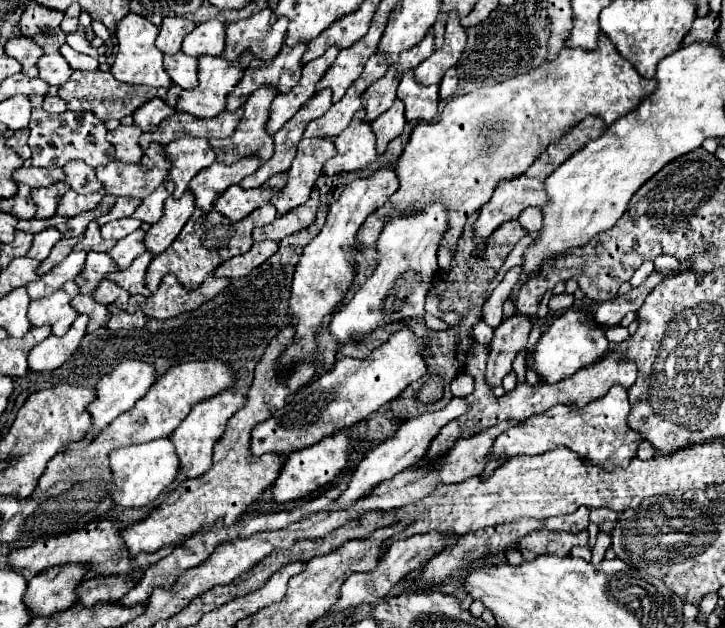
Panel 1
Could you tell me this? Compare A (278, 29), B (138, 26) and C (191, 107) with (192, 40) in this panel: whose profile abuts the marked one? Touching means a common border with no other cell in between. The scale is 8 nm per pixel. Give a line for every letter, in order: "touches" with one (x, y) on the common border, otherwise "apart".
A: touches (224, 40)
B: apart
C: touches (210, 55)

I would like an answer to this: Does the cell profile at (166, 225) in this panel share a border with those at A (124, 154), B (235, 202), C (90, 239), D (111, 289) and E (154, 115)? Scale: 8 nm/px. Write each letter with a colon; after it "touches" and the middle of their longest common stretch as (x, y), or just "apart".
A: apart
B: apart
C: apart
D: apart
E: apart

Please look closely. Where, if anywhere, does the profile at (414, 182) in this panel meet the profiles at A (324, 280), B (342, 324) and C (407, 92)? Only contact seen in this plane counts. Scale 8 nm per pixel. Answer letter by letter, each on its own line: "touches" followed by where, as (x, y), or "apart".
A: touches (358, 232)
B: touches (379, 235)
C: touches (430, 121)

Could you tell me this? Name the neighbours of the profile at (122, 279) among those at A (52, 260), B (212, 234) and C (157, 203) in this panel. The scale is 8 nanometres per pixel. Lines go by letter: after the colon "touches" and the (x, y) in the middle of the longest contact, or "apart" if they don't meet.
A: apart
B: touches (145, 275)
C: apart

